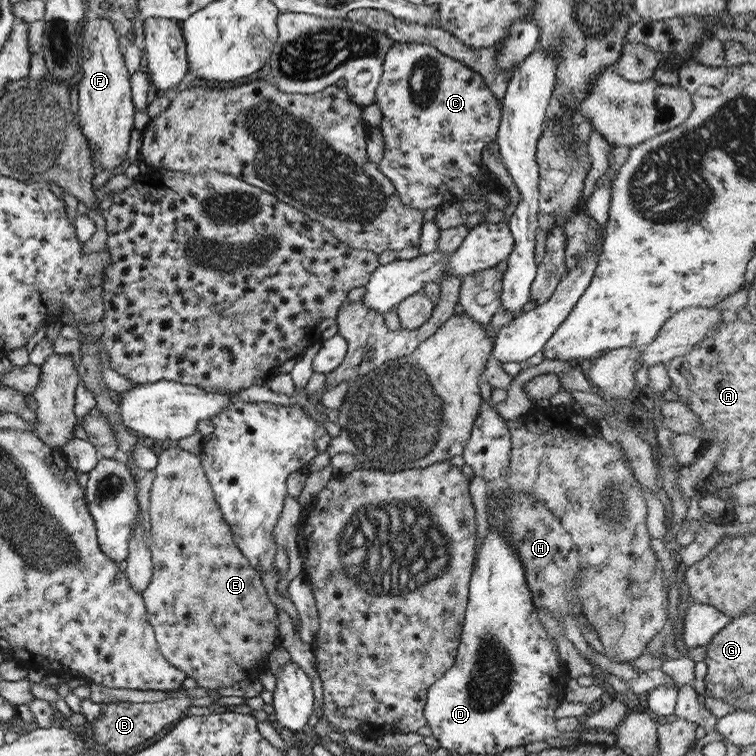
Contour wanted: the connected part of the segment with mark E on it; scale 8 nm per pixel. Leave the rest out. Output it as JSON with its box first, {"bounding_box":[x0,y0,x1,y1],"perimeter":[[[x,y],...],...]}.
{"bounding_box":[141,445,279,690],"perimeter":[[[163,445],[156,452],[158,459],[156,467],[153,469],[154,479],[151,482],[149,497],[147,498],[147,504],[149,504],[147,506],[147,516],[149,516],[149,524],[151,524],[149,526],[151,539],[149,547],[152,575],[149,584],[141,592],[143,605],[147,614],[147,623],[149,623],[153,630],[159,653],[165,657],[169,665],[183,672],[185,677],[193,679],[197,687],[212,690],[223,689],[233,685],[235,682],[256,677],[260,673],[271,650],[279,647],[276,619],[279,610],[269,601],[265,588],[261,583],[259,572],[248,563],[248,560],[233,542],[232,532],[216,503],[213,491],[210,489],[204,470],[201,468],[199,456],[180,449],[178,445],[172,448]]]}

